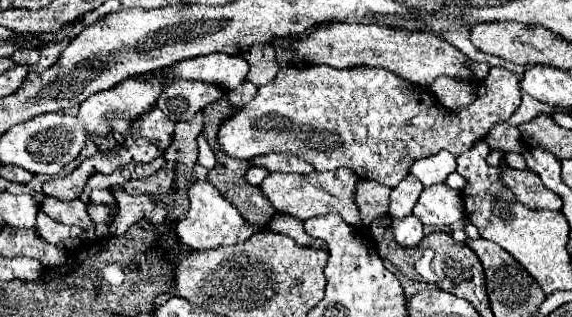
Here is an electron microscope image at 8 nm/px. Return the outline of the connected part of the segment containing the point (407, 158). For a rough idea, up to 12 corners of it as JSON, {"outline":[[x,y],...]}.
{"outline":[[281,68],[219,128],[233,158],[295,154],[395,188],[521,104],[491,68],[447,110],[385,68]]}

